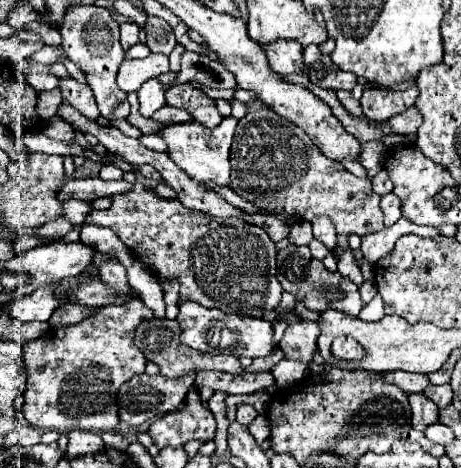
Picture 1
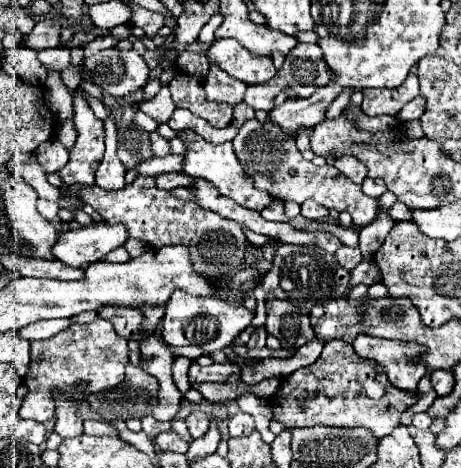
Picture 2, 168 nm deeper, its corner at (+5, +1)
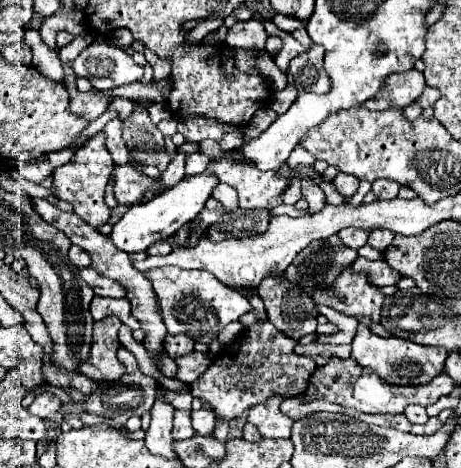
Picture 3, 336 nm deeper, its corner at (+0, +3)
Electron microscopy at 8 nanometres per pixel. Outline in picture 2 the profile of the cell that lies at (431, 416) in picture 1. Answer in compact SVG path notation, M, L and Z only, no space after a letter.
M358 335L352 347L362 359L370 359L376 371L384 371L390 383L398 389L416 391L418 381L428 371L424 363L416 361L420 355L424 355L424 347L416 343Z

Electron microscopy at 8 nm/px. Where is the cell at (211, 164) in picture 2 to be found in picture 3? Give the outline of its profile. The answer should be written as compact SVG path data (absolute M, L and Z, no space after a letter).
M233 149L233 151L223 151L217 159L211 159L207 165L207 173L213 173L221 183L231 185L237 195L239 195L239 207L243 209L271 209L281 203L285 205L295 205L301 199L301 181L297 177L287 179L287 177L277 177L275 173L265 173L259 171L257 165L245 163L243 161L243 151Z

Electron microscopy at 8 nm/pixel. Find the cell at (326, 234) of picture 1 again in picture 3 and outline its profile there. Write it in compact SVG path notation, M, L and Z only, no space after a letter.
M303 181L301 187L303 187L303 197L309 203L309 213L321 211L325 207L325 203L327 203L323 189L319 185L313 185L313 181Z

